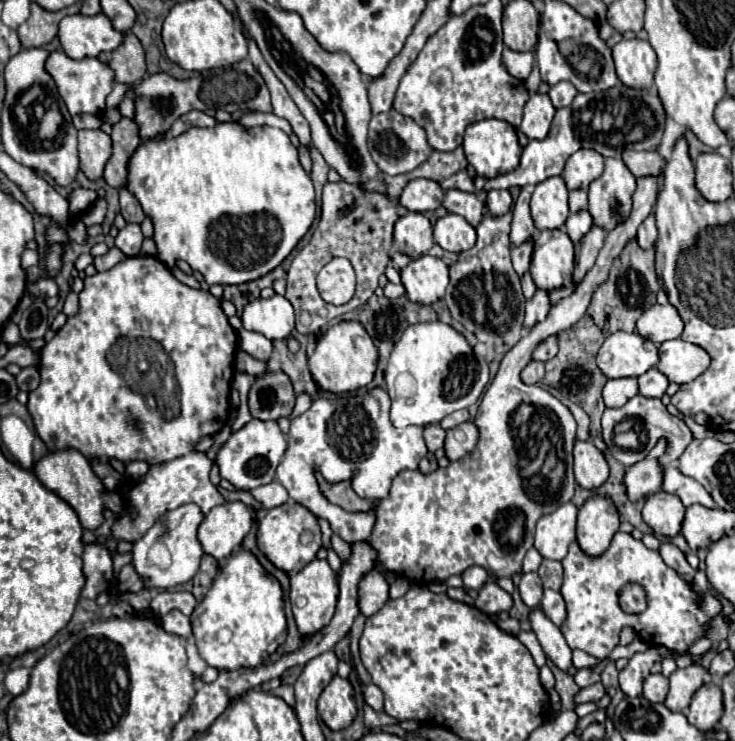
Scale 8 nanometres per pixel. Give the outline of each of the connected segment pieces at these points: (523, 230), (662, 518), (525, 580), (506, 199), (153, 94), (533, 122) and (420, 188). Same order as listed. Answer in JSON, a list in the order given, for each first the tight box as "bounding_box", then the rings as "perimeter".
[{"bounding_box":[511,187,535,245],"perimeter":[[[523,187],[519,193],[519,199],[515,201],[515,207],[513,207],[511,245],[521,245],[523,241],[527,241],[535,233],[531,211],[529,211],[529,199],[531,199],[531,189]]]},{"bounding_box":[643,491,685,537],"perimeter":[[[657,491],[647,497],[643,507],[643,519],[655,535],[675,537],[681,533],[683,527],[685,505],[679,501],[679,497],[669,495],[665,491]]]},{"bounding_box":[519,573,543,607],"perimeter":[[[523,573],[521,577],[521,583],[519,583],[519,593],[521,593],[521,599],[525,601],[527,607],[537,607],[541,597],[543,597],[543,585],[541,585],[541,579],[537,573]]]},{"bounding_box":[487,189,511,215],"perimeter":[[[491,189],[487,191],[487,211],[491,215],[503,215],[511,209],[511,195],[507,189]]]},{"bounding_box":[135,73,205,137],"perimeter":[[[157,73],[157,75],[147,75],[137,87],[137,99],[135,99],[135,123],[139,125],[139,133],[143,137],[155,137],[159,133],[167,133],[173,121],[193,109],[205,111],[205,103],[199,99],[199,89],[201,89],[201,77],[191,77],[191,79],[173,79],[171,75]]]},{"bounding_box":[521,93,555,141],"perimeter":[[[535,93],[531,95],[531,99],[525,105],[525,115],[523,115],[523,123],[521,123],[521,131],[529,137],[529,139],[539,139],[543,141],[549,133],[551,121],[555,115],[555,107],[549,99],[549,95],[541,95]]]},{"bounding_box":[399,179,443,211],"perimeter":[[[413,179],[405,185],[399,203],[409,211],[435,211],[443,201],[443,189],[431,179]]]}]

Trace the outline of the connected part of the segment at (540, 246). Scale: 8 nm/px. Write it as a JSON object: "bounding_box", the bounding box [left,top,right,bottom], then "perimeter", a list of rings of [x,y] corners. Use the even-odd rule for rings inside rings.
{"bounding_box":[531,229,573,289],"perimeter":[[[563,229],[541,231],[531,255],[531,277],[539,289],[557,289],[571,283],[573,243]]]}

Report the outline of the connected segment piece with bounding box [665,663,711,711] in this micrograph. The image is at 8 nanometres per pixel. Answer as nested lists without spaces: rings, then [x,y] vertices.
[[[691,663],[685,669],[673,671],[669,681],[671,681],[671,689],[665,699],[665,705],[671,711],[683,711],[689,707],[695,691],[711,681],[711,673],[709,673],[709,669]]]

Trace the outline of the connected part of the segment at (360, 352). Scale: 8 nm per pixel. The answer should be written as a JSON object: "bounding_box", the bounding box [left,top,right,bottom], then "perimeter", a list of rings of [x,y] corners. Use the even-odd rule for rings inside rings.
{"bounding_box":[309,321,377,393],"perimeter":[[[341,321],[333,325],[317,341],[315,351],[309,357],[309,369],[315,383],[331,393],[355,391],[373,381],[377,369],[377,347],[359,321]]]}

